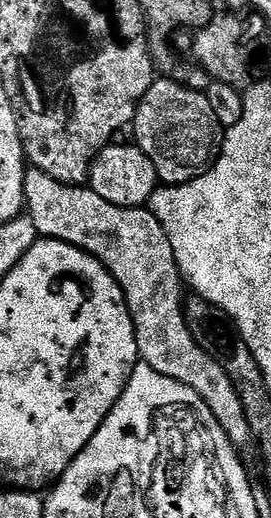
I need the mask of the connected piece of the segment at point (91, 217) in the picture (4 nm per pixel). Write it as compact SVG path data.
M28 168L23 175L23 200L26 216L33 219L40 238L64 241L93 254L100 263L107 266L115 282L123 288L123 298L127 301L127 309L135 324L140 362L153 367L153 371L161 371L161 375L169 375L169 379L177 379L177 383L185 383L185 387L193 387L193 391L197 391L197 395L207 404L208 413L221 423L223 437L234 448L236 445L239 449L250 450L253 445L251 428L241 399L237 395L237 387L233 387L225 367L221 367L221 363L217 363L211 354L199 346L197 339L193 339L183 319L185 282L179 276L173 247L169 247L169 239L161 223L157 223L157 219L151 214L150 208L130 209L105 203L105 199L101 199L101 195L94 193L90 187L66 185L45 175L40 169L33 168Z

